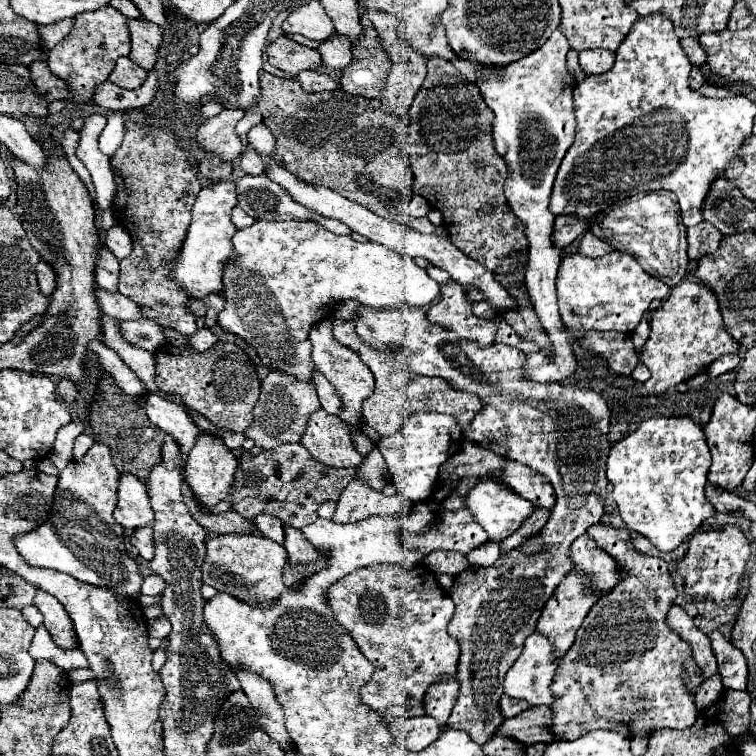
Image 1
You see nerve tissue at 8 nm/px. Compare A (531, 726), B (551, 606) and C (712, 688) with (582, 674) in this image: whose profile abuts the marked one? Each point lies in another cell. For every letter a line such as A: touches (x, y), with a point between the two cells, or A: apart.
A: touches (552, 723)
B: touches (582, 623)
C: touches (693, 696)

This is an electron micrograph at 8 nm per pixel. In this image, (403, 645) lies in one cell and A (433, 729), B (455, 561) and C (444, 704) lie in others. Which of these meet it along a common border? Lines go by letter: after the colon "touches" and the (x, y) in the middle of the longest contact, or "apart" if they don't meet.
A: touches (416, 716)
B: touches (430, 570)
C: touches (429, 686)

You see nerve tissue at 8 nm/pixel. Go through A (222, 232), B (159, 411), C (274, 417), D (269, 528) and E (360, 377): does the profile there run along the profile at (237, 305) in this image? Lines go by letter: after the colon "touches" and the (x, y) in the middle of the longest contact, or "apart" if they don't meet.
A: touches (231, 262)
B: apart
C: touches (291, 375)
D: apart
E: touches (311, 342)

